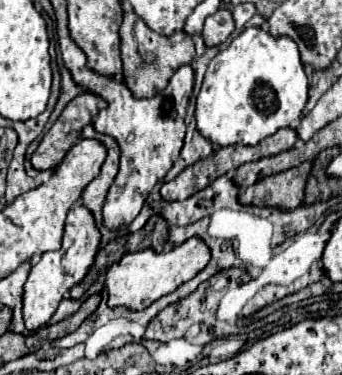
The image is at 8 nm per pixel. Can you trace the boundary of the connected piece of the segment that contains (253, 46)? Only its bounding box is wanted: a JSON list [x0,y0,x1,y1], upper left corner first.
[197,27,309,147]

